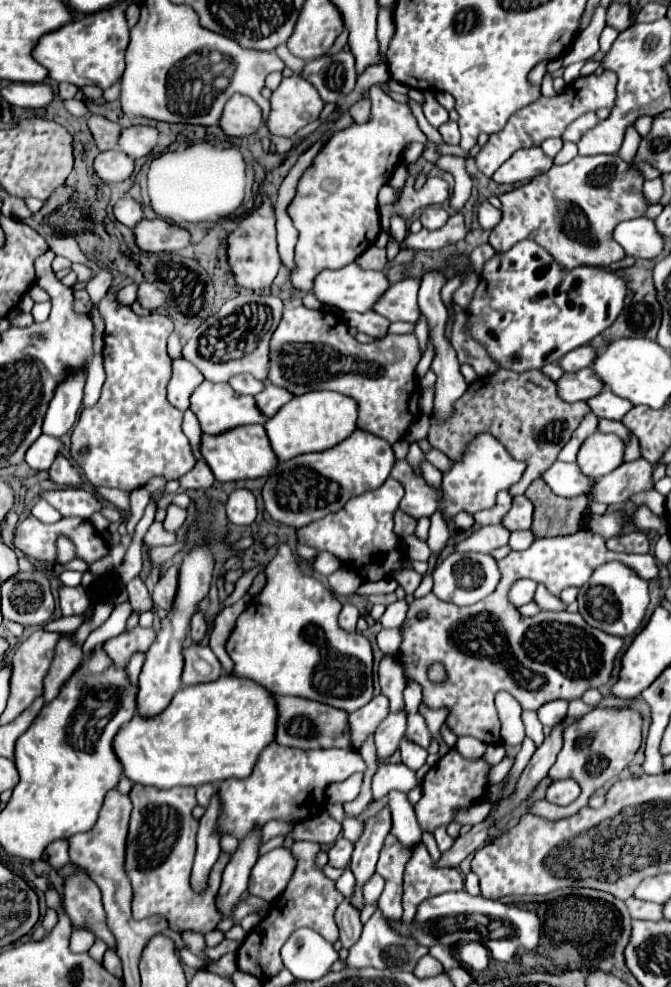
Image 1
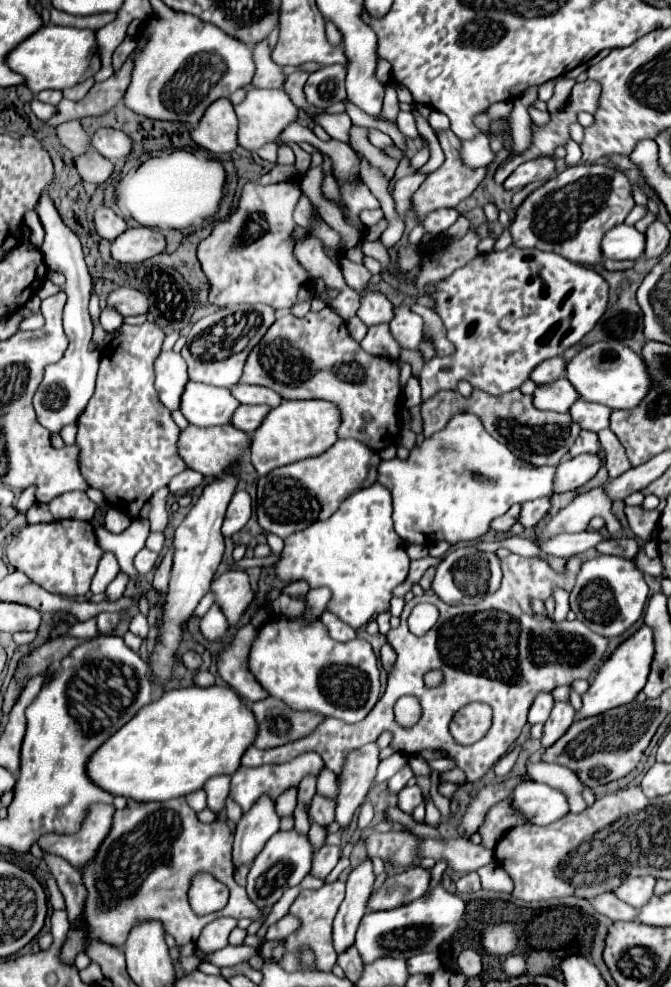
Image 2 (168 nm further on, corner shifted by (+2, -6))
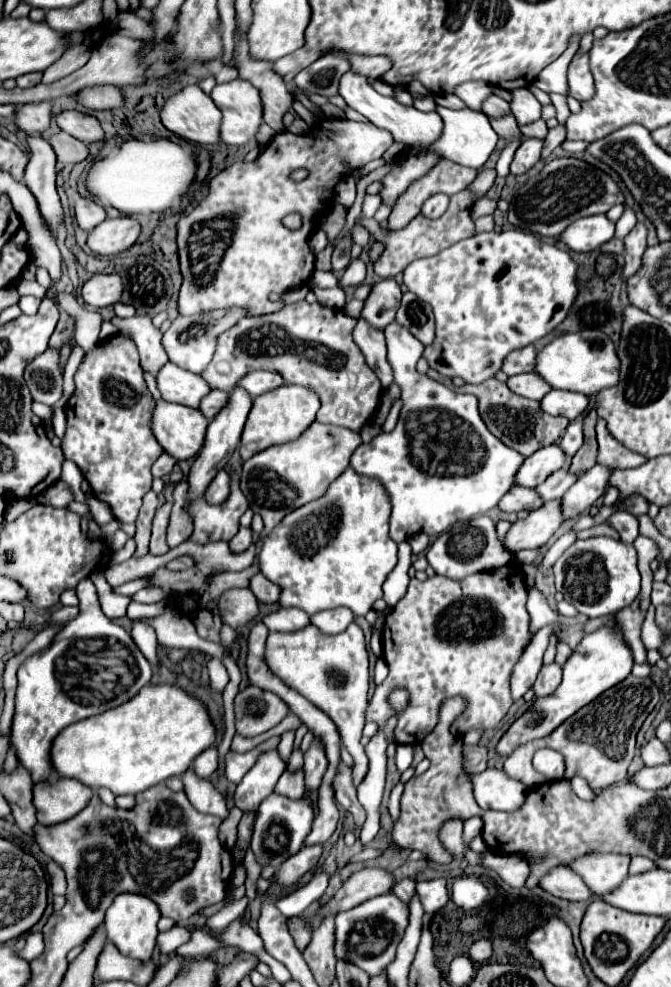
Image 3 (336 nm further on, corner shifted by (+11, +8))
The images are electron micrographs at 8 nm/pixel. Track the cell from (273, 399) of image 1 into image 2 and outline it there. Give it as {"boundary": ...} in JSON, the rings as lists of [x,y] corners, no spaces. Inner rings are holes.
{"boundary":[[[238,406],[232,416],[232,426],[246,434],[254,434],[254,430],[262,424],[268,412],[270,412],[268,406]]]}

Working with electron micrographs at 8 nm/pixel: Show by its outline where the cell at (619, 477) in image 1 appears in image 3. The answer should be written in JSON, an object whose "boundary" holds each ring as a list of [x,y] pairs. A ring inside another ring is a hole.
{"boundary":[[[561,498],[545,502],[541,508],[531,510],[527,518],[511,524],[505,536],[505,548],[515,554],[523,548],[539,548],[559,530],[563,524]]]}

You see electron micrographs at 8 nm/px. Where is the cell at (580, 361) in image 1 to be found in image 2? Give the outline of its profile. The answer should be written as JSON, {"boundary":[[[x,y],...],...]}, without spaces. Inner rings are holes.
{"boundary":[[[562,356],[548,358],[548,360],[540,362],[538,368],[532,370],[530,380],[536,382],[538,386],[540,386],[540,384],[548,384],[548,382],[552,382],[552,380],[558,380],[560,376],[564,376],[564,364],[566,364],[566,360],[564,360]]]}

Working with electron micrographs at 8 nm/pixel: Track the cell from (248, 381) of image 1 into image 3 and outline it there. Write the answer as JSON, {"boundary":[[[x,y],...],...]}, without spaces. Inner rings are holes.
{"boundary":[[[255,370],[255,372],[249,372],[245,374],[241,380],[239,380],[239,386],[243,390],[249,392],[251,398],[257,398],[259,394],[263,392],[269,392],[269,390],[275,390],[283,384],[283,380],[275,374],[275,372],[267,372],[267,370]]]}

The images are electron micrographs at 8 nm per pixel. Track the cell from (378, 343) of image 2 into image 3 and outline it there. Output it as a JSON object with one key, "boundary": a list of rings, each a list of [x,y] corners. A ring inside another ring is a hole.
{"boundary":[[[359,318],[357,326],[353,330],[353,340],[359,346],[359,350],[363,352],[367,364],[379,376],[383,388],[389,388],[391,382],[393,382],[393,370],[391,370],[391,366],[387,362],[387,348],[385,348],[383,330],[377,330],[369,322]]]}

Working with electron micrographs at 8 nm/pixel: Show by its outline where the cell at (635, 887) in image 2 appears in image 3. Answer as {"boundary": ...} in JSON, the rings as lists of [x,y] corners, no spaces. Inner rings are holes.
{"boundary":[[[591,854],[573,862],[569,868],[575,870],[597,896],[613,892],[629,876],[631,856],[621,854]]]}

